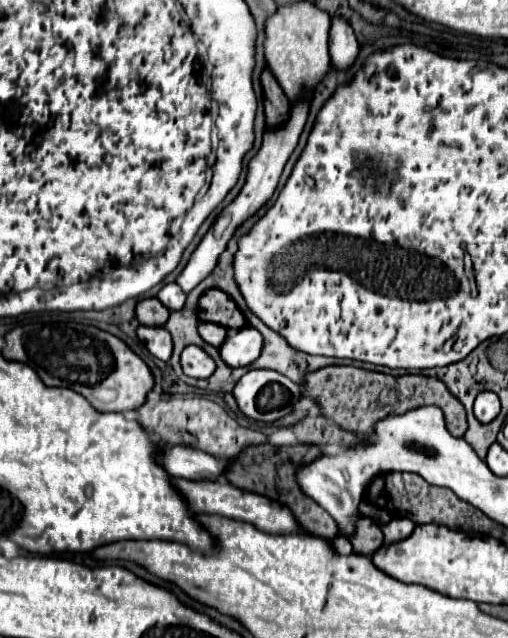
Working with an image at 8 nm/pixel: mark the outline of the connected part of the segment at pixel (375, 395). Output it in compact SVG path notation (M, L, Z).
M328 366L306 376L306 388L302 390L302 394L320 406L322 416L334 418L340 428L352 434L370 436L372 426L378 420L384 420L388 416L400 416L412 408L430 406L430 404L438 406L444 412L446 428L452 436L462 436L466 432L464 406L448 392L444 382L422 374L390 376L354 366Z

